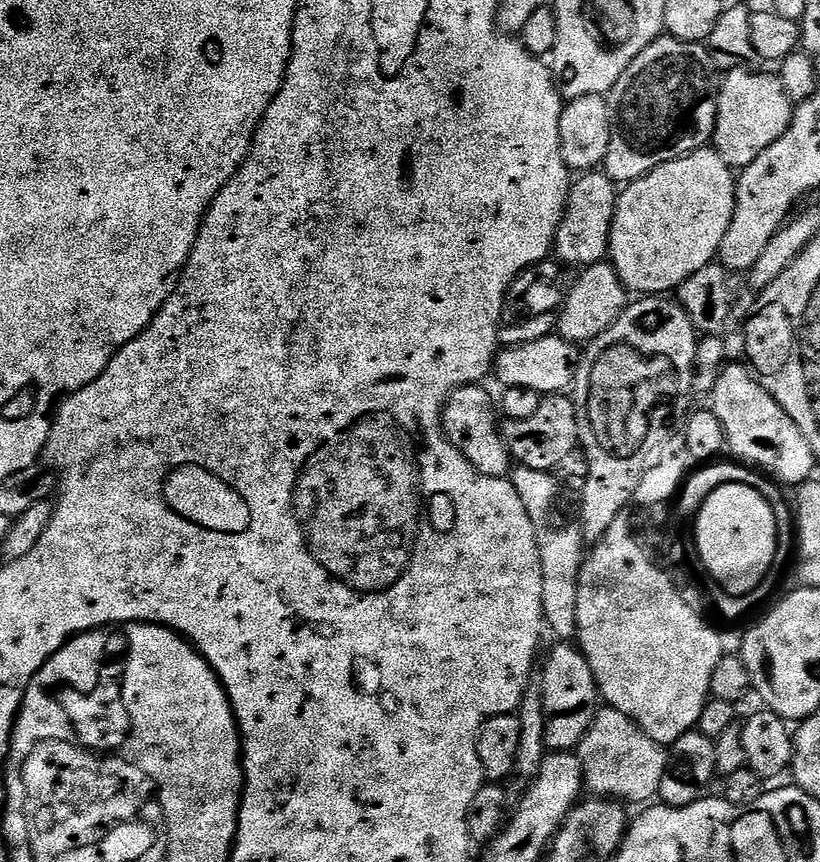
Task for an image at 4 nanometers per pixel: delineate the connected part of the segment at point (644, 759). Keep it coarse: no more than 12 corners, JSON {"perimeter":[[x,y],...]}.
{"perimeter":[[601,707],[578,755],[589,793],[644,806],[668,748]]}

